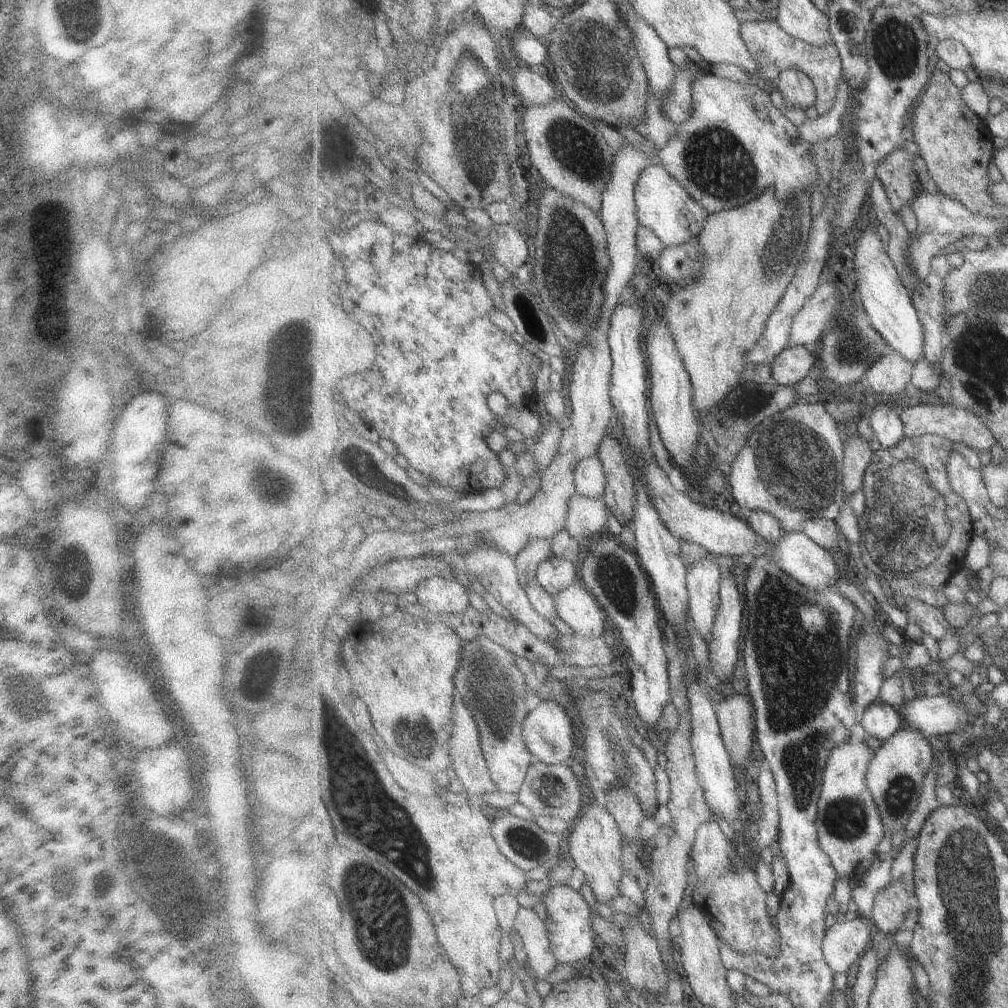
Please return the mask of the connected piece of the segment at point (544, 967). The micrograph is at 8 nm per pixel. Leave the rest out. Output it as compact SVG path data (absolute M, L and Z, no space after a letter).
M521 908L517 913L515 931L522 938L527 962L537 980L544 980L560 963L551 948L547 930L546 919L542 919L535 908Z

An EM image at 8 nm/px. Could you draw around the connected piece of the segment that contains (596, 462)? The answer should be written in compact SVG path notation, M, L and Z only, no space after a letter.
M597 455L582 459L576 467L574 483L581 496L601 499L608 484L602 460Z

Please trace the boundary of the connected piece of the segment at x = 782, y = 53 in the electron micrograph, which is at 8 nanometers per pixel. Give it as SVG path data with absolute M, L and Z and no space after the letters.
M777 18L764 21L745 21L742 23L741 32L749 52L761 66L777 65L781 70L799 69L809 76L818 90L818 99L815 104L818 111L821 115L830 111L835 104L841 79L845 76L842 58L835 44L818 47L804 40L796 39L781 28Z

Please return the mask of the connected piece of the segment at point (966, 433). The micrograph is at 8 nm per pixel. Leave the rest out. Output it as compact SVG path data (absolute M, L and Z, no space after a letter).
M941 400L939 404L918 404L915 406L901 405L905 437L921 436L927 433L937 433L953 442L961 442L976 453L979 450L991 450L998 440L993 431L975 414L965 407L959 408Z

